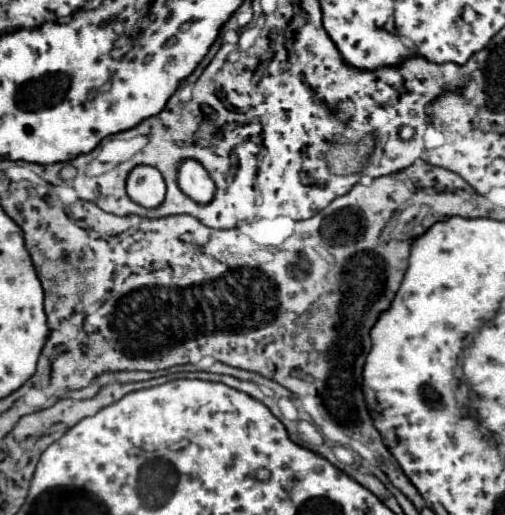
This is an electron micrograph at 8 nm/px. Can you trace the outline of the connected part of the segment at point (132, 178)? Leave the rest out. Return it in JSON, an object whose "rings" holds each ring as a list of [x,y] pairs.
{"rings":[[[139,165],[129,173],[127,193],[135,203],[147,209],[157,209],[157,205],[165,201],[165,179],[157,169],[149,165]]]}

